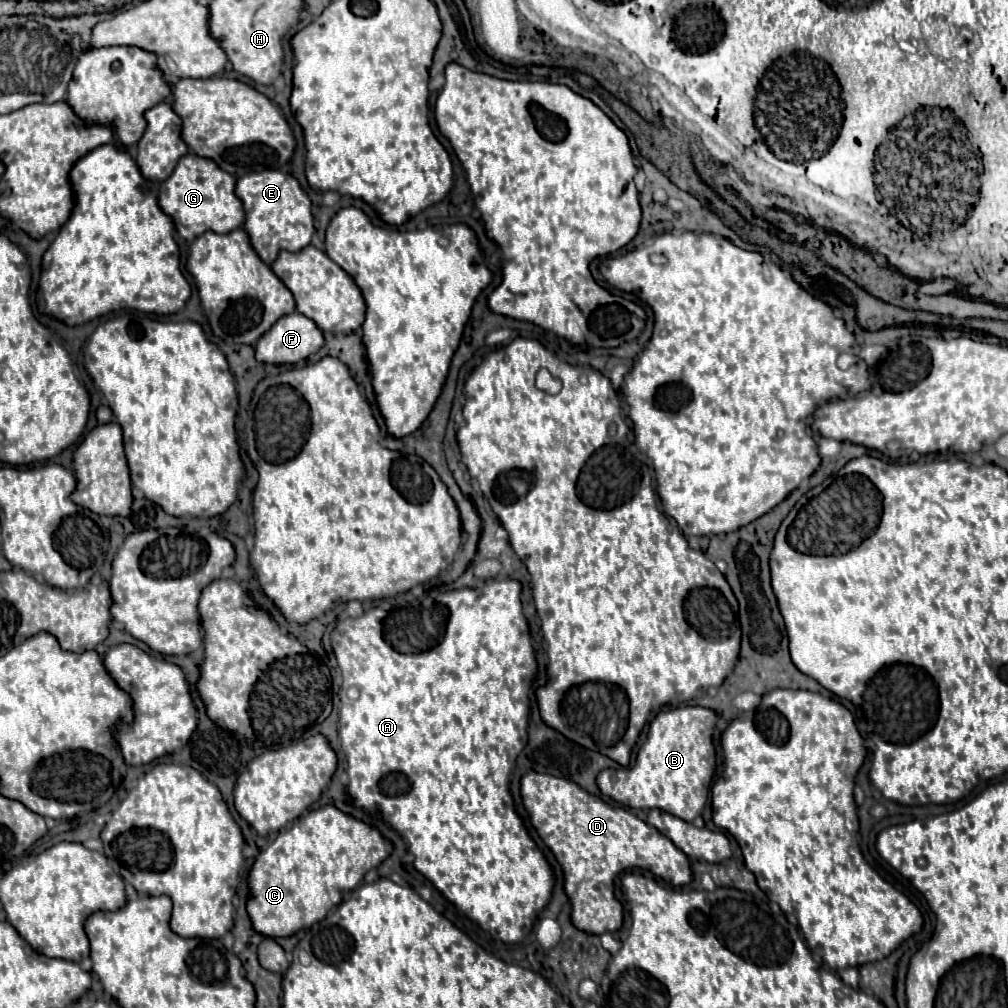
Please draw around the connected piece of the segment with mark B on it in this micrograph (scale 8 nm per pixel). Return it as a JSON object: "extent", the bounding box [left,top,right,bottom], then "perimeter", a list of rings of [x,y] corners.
{"extent":[597,706,719,822],"perimeter":[[[683,706],[659,712],[651,726],[645,744],[637,754],[637,762],[629,768],[607,768],[597,776],[599,790],[627,808],[659,808],[685,822],[693,822],[709,794],[715,774],[713,734],[719,712],[703,706]]]}

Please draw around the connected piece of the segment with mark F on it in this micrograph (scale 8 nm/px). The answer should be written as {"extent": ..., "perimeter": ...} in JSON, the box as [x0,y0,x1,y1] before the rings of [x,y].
{"extent":[255,312,323,364],"perimeter":[[[301,312],[279,318],[255,344],[255,358],[267,364],[295,364],[323,346],[323,332]]]}

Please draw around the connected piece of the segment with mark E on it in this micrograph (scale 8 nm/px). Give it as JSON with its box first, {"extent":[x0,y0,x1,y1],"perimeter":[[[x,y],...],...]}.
{"extent":[237,170,315,264],"perimeter":[[[281,170],[245,174],[237,180],[237,196],[245,206],[243,226],[251,238],[251,246],[265,264],[273,264],[281,250],[299,252],[309,246],[311,236],[315,234],[311,200],[291,174],[285,174]]]}

